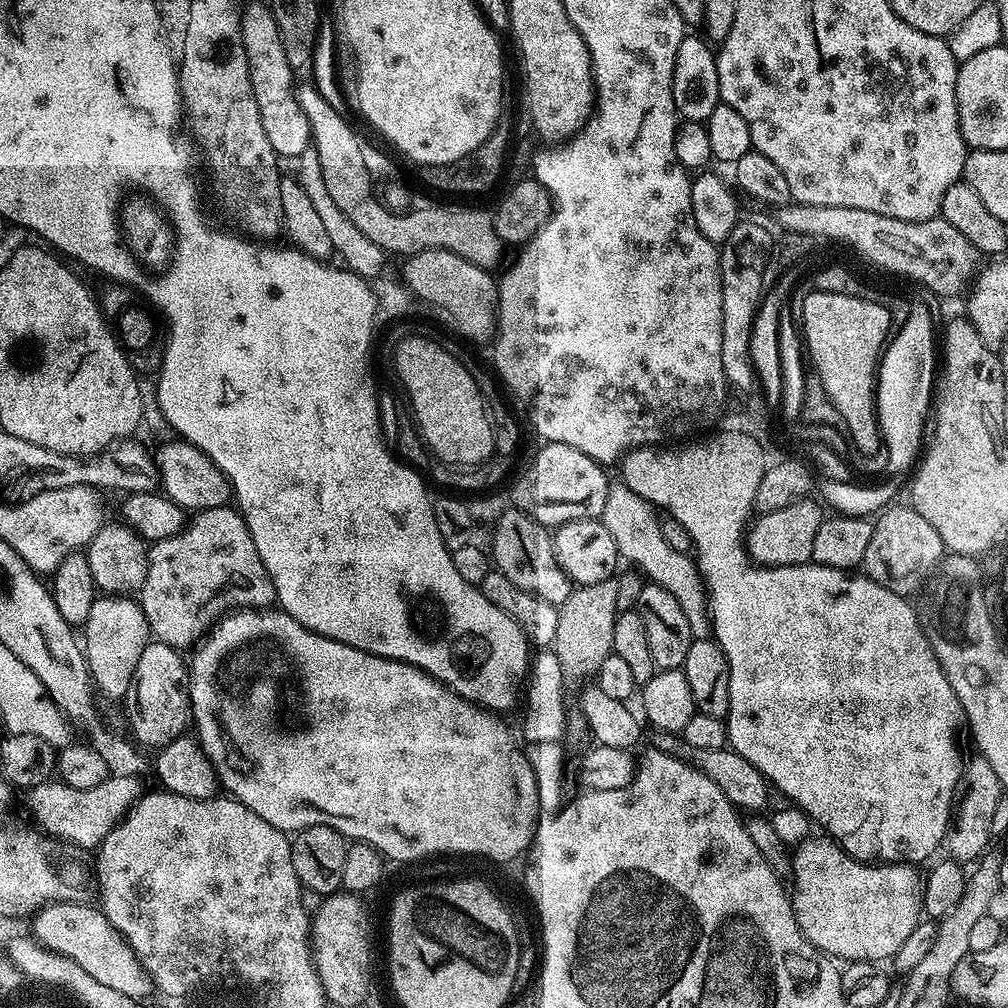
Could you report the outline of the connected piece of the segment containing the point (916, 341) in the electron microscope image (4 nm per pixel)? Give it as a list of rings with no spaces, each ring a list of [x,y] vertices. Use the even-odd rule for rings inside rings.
[[[913,303],[908,309],[906,322],[895,329],[878,365],[876,414],[886,452],[888,448],[888,468],[892,471],[889,473],[904,472],[917,463],[918,453],[921,451],[920,439],[923,436],[925,439],[926,436],[924,415],[927,412],[929,415],[930,405],[934,400],[934,373],[938,368],[937,348],[938,340],[937,337],[936,340],[932,337],[932,316],[928,313],[927,306]]]

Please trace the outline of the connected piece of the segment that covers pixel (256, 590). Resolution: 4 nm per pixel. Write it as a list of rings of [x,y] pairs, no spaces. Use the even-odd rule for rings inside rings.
[[[232,506],[205,508],[203,512],[195,513],[195,515],[191,517],[190,523],[181,528],[178,534],[168,536],[164,540],[155,541],[148,550],[148,569],[146,570],[146,578],[144,579],[144,585],[140,587],[140,591],[138,593],[138,603],[140,608],[146,614],[149,633],[151,633],[159,643],[168,644],[170,647],[177,650],[185,650],[184,648],[188,647],[191,649],[197,642],[203,641],[205,637],[211,633],[214,625],[221,618],[237,610],[264,610],[271,605],[268,603],[273,603],[275,600],[276,591],[272,585],[272,579],[266,570],[266,566],[262,566],[262,558],[254,546],[250,530],[246,526],[243,516],[241,516],[239,511]]]

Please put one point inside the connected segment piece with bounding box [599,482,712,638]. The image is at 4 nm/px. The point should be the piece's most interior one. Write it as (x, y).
(634, 524)

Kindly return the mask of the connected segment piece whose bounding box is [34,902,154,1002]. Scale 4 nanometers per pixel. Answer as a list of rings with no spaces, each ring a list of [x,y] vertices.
[[[91,903],[82,904],[50,904],[35,913],[36,929],[34,934],[40,943],[52,948],[66,958],[74,958],[86,974],[102,982],[102,986],[110,986],[110,990],[118,990],[118,994],[126,994],[131,1000],[143,1001],[143,996],[153,995],[154,985],[150,974],[142,966],[142,962],[134,954],[126,938],[103,914],[99,907]]]

